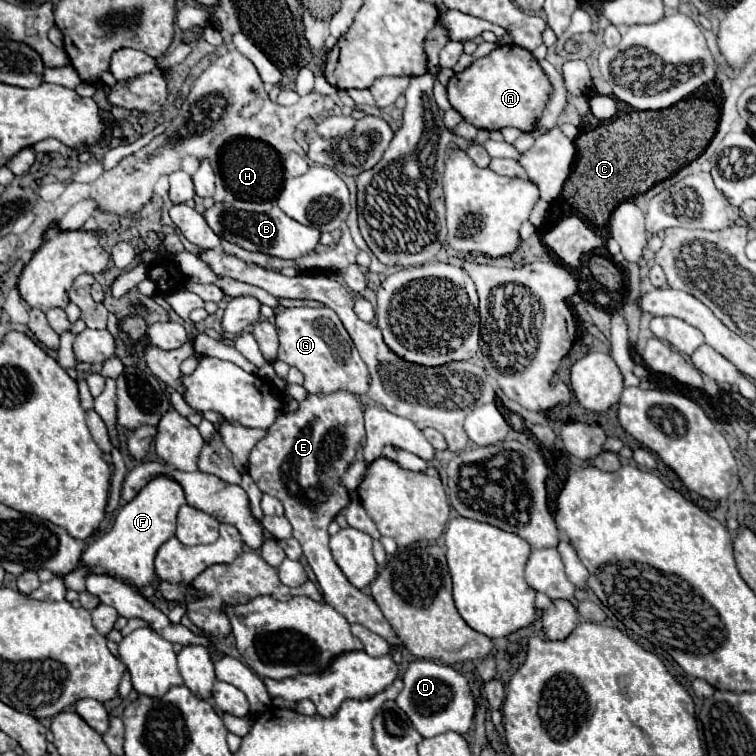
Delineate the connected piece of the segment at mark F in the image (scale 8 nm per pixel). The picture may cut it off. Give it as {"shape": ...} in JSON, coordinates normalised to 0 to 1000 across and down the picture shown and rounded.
{"shape":[[[221,630],[202,632],[173,664],[155,675],[147,698],[110,728],[107,749],[115,754],[115,759],[157,762],[160,767],[184,778],[184,783],[192,786],[194,791],[202,788],[205,783],[202,741],[210,722],[221,717],[226,709],[231,709],[231,683],[242,667],[245,651],[231,635]]]}

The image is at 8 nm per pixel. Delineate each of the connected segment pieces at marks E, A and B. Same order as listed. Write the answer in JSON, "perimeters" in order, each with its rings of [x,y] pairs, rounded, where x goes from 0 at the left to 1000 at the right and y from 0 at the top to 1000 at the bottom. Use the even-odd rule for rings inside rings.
{"perimeters":[[[[440,519],[440,521],[433,521],[433,524],[427,524],[427,521],[409,521],[396,534],[393,545],[388,545],[388,548],[385,545],[374,545],[356,563],[356,571],[353,571],[351,582],[343,582],[337,587],[337,593],[332,595],[327,622],[329,622],[332,632],[337,635],[337,640],[343,643],[345,651],[364,656],[374,667],[377,683],[380,683],[380,688],[388,696],[388,712],[398,720],[401,735],[406,738],[406,746],[411,749],[411,754],[414,754],[414,759],[417,759],[417,765],[419,765],[419,770],[425,775],[430,796],[435,802],[440,802],[448,812],[454,812],[462,825],[478,825],[478,828],[493,833],[496,839],[507,841],[515,852],[530,852],[530,847],[525,844],[525,839],[515,828],[515,823],[509,820],[509,815],[501,807],[501,802],[496,799],[496,794],[462,772],[462,767],[448,754],[448,749],[443,746],[443,741],[438,735],[438,728],[435,728],[433,696],[443,685],[443,680],[462,667],[459,646],[448,640],[448,632],[462,619],[462,614],[470,608],[472,593],[478,590],[480,582],[483,582],[480,537],[478,537],[478,532],[472,532],[472,526],[464,519]]],[[[668,58],[626,82],[618,93],[602,98],[591,111],[591,122],[597,140],[631,169],[663,172],[668,167],[681,167],[702,175],[726,135],[729,108],[700,66]]],[[[313,265],[308,270],[284,270],[271,280],[271,291],[290,315],[306,323],[313,323],[332,333],[348,333],[356,339],[382,341],[382,344],[414,333],[417,325],[422,323],[422,310],[425,310],[422,304],[401,299],[388,288],[377,286],[377,280],[372,280],[372,275],[366,275],[366,270],[361,267]]]]}

